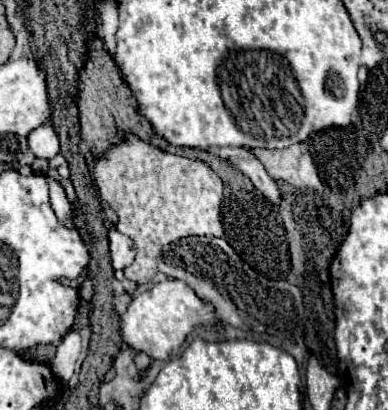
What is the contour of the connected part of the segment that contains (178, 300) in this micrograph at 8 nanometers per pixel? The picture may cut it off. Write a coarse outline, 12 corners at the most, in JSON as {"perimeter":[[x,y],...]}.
{"perimeter":[[183,281],[143,291],[121,317],[133,351],[167,361],[213,307]]}

